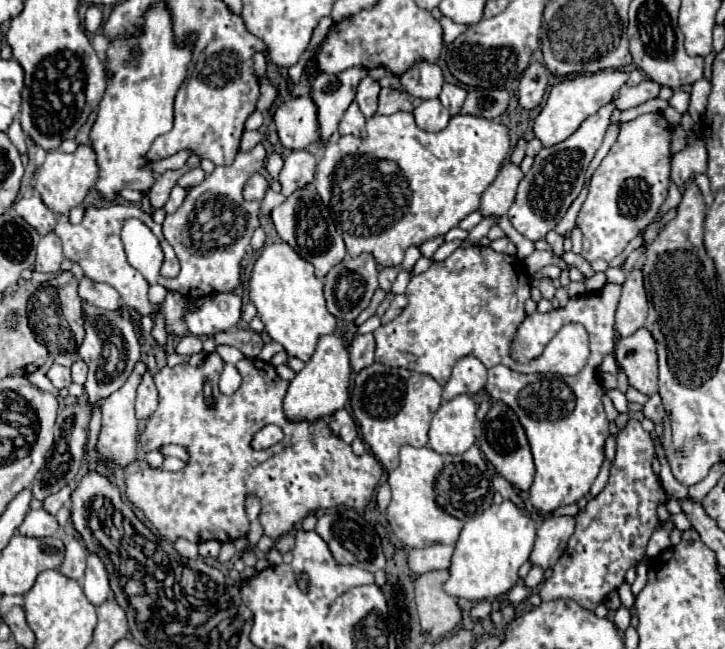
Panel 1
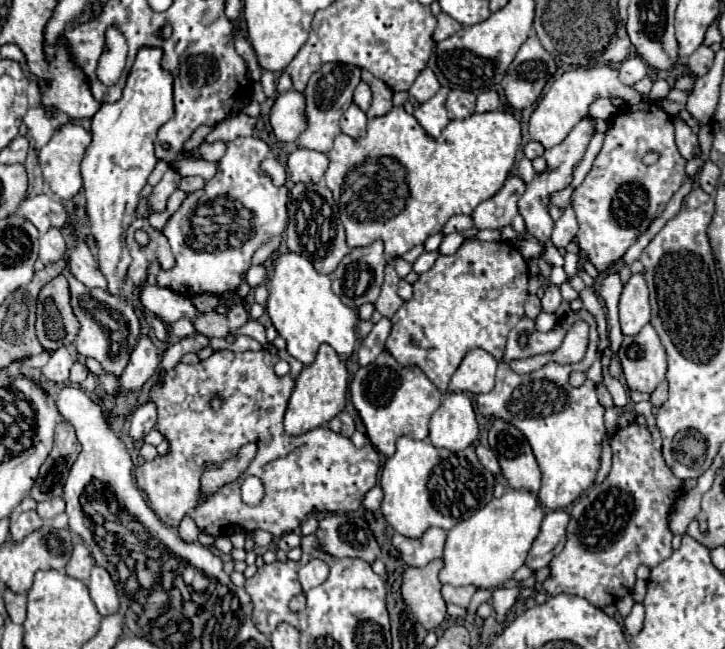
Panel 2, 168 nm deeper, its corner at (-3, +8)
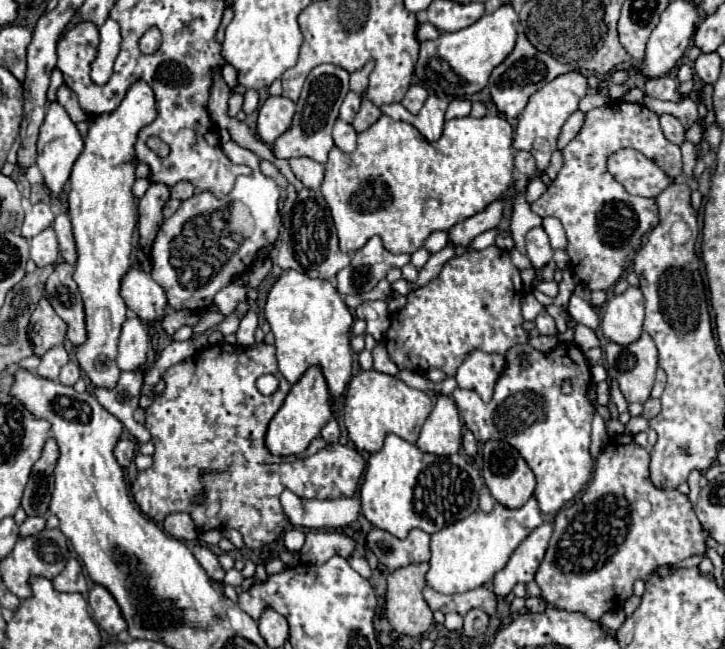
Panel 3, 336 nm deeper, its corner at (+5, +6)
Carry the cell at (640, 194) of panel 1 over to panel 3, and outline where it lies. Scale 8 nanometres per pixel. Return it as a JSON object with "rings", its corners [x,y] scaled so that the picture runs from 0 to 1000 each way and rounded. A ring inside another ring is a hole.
{"rings":[[[850,156],[808,174],[803,202],[778,227],[778,257],[753,297],[734,316],[734,325],[753,334],[770,334],[781,353],[783,393],[789,418],[811,445],[839,445],[872,405],[886,362],[908,347],[908,322],[902,304],[869,300],[844,267],[839,267],[839,242],[855,230],[877,230],[899,245],[921,273],[941,267],[938,227],[924,220],[908,190],[908,177],[883,159]]]}

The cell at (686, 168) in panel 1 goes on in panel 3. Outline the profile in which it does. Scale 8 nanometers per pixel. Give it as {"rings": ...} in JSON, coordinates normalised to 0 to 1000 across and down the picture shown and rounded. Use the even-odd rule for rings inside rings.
{"rings":[[[910,177],[910,193],[913,193],[916,211],[921,217],[927,217],[930,223],[941,223],[943,220],[946,199],[941,196],[941,190],[932,180],[927,180],[927,177]]]}

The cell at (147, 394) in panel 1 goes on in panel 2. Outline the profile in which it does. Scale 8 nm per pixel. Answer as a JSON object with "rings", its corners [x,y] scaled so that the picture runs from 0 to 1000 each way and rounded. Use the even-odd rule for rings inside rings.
{"rings":[[[199,621],[188,630],[188,636],[182,639],[182,655],[179,655],[179,673],[185,676],[185,683],[196,683],[199,670],[212,661],[215,655],[215,627],[212,621]]]}

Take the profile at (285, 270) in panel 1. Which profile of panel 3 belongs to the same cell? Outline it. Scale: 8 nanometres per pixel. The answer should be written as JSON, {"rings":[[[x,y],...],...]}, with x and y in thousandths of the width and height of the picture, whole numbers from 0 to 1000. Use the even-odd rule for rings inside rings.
{"rings":[[[394,414],[370,451],[364,485],[381,519],[378,535],[386,575],[400,590],[408,590],[425,565],[441,562],[452,596],[458,599],[458,612],[469,609],[477,599],[477,590],[486,578],[483,507],[488,485],[480,470],[472,467],[466,448],[455,439],[455,433],[430,430],[408,414]]]}

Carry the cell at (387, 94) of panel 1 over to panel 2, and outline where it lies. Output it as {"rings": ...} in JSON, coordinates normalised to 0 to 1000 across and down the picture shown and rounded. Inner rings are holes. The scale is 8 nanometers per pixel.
{"rings":[[[499,106],[499,122],[510,131],[513,137],[513,162],[510,168],[505,171],[505,180],[508,183],[516,183],[516,180],[524,180],[524,177],[532,177],[538,168],[541,168],[541,140],[535,140],[532,128],[527,128],[524,122],[519,122],[510,109]]]}

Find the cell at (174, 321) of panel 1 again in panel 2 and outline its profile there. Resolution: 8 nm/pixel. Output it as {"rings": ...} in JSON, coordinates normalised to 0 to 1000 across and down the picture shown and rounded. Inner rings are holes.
{"rings":[[[248,492],[248,495],[237,498],[237,501],[234,501],[234,510],[237,510],[237,516],[243,516],[246,522],[254,522],[254,519],[262,519],[262,516],[270,513],[270,507],[268,507],[268,501],[265,501],[262,492]]]}

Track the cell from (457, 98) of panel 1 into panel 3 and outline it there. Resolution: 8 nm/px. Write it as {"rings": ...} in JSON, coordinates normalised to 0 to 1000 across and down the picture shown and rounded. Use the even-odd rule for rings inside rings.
{"rings":[[[623,153],[618,168],[615,168],[615,183],[629,183],[629,180],[643,180],[648,177],[648,156],[646,153]]]}

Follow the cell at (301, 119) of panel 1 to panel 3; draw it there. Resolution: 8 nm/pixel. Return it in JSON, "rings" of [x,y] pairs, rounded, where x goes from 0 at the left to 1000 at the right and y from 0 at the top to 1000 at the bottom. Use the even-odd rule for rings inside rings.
{"rings":[[[370,149],[367,159],[356,171],[356,208],[364,220],[375,223],[386,205],[397,202],[397,193],[403,193],[406,177],[406,159],[394,149]]]}

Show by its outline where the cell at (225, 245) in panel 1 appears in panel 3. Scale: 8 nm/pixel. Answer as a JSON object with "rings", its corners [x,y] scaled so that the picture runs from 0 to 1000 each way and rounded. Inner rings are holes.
{"rings":[[[323,217],[309,220],[306,230],[317,248],[337,251],[348,260],[345,276],[331,276],[331,331],[301,331],[298,328],[298,325],[312,322],[320,313],[317,304],[301,307],[290,294],[268,297],[259,310],[251,310],[248,322],[232,341],[223,344],[223,350],[212,368],[212,378],[210,378],[210,430],[226,442],[232,470],[240,476],[265,476],[265,479],[287,476],[287,470],[292,470],[295,455],[306,442],[312,442],[328,421],[348,414],[348,399],[353,396],[353,387],[364,378],[378,374],[383,365],[386,347],[389,347],[386,325],[383,325],[383,307],[389,300],[389,291],[372,273],[359,267],[359,260],[356,260],[359,245],[353,242],[353,236],[331,227]]]}

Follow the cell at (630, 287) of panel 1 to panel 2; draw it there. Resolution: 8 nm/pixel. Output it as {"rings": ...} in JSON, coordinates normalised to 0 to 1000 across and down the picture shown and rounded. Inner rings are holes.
{"rings":[[[872,424],[855,455],[855,501],[861,516],[877,516],[897,495],[894,442],[888,424]]]}

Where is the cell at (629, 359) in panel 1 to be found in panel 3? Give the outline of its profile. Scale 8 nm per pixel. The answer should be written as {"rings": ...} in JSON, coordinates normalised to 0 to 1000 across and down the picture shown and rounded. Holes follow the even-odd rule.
{"rings":[[[886,513],[880,525],[869,532],[836,529],[833,565],[847,572],[852,596],[866,621],[888,621],[897,612],[905,569],[908,538],[894,513]]]}

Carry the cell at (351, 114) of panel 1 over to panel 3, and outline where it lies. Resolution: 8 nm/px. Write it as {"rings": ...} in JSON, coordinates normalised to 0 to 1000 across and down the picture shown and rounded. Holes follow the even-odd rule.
{"rings":[[[466,183],[458,202],[458,211],[461,211],[461,223],[474,236],[483,236],[491,230],[491,202],[486,199],[483,190],[474,190]]]}

